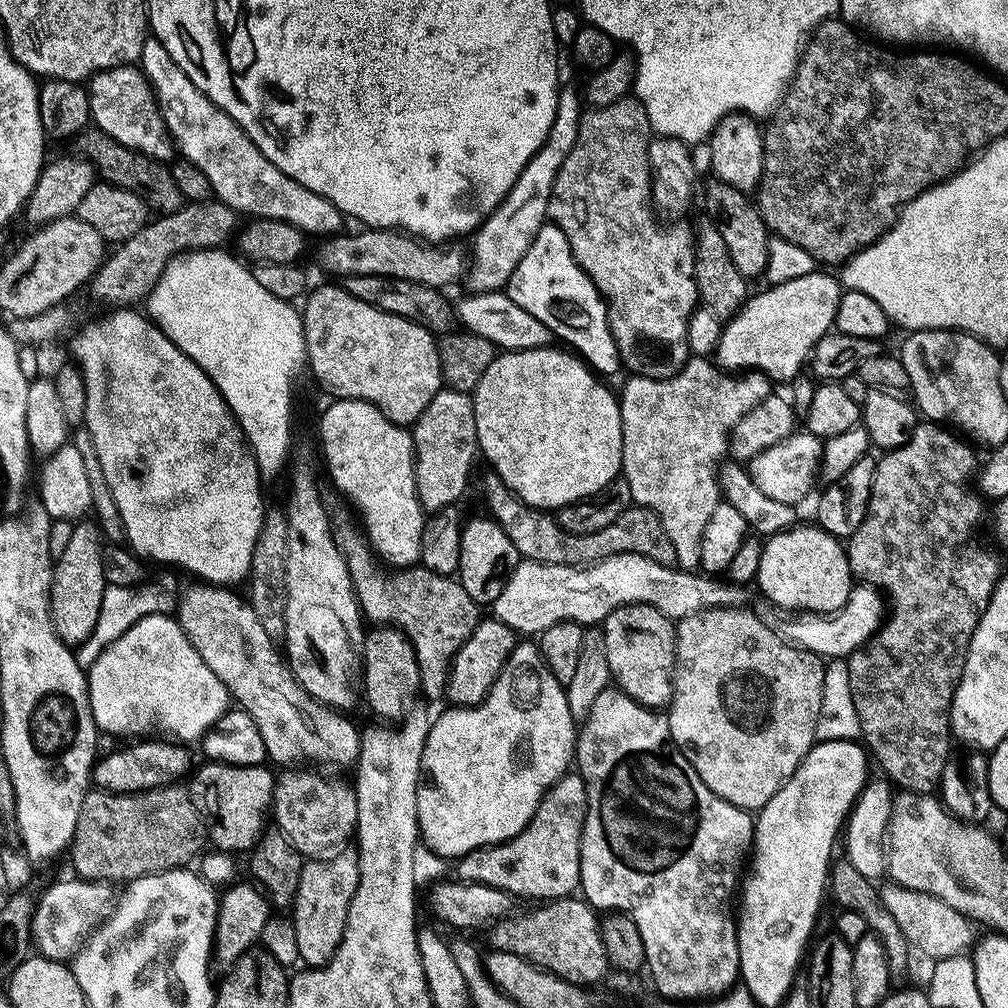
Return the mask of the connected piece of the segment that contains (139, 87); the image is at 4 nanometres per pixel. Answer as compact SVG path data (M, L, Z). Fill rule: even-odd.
M139 67L115 68L109 72L99 72L90 81L92 101L92 124L104 132L114 142L126 146L152 160L172 162L177 159L178 149L168 134L164 118L160 115L160 105L147 76Z

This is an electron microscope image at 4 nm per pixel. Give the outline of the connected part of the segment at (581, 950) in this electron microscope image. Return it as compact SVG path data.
M576 896L551 901L537 908L540 909L496 922L491 927L491 949L522 957L580 987L593 986L598 981L601 983L607 977L610 965L597 911L586 900Z

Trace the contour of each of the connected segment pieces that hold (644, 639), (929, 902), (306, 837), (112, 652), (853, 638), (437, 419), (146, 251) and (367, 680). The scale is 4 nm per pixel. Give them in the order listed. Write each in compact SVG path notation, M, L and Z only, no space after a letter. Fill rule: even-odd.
M631 604L614 610L602 625L615 687L643 708L664 710L672 703L672 695L676 693L676 630L677 625L669 616L648 604Z
M890 884L882 892L883 902L894 916L904 936L906 936L911 947L922 952L932 962L937 962L952 957L967 955L977 945L978 937L974 930L975 925L968 917L954 910L940 899L932 895L911 891L897 884Z
M288 770L277 779L272 814L277 829L289 839L291 845L306 858L325 855L332 848L343 847L357 833L359 822L358 798L351 783L327 780L316 772ZM344 819L344 824L339 824Z
M168 614L147 616L145 620L134 625L118 642L114 642L111 648L107 648L106 651L100 655L99 660L92 665L90 675L88 676L88 698L92 701L92 717L96 720L96 727L101 733L107 734L107 732L109 732L112 736L138 736L134 738L140 738L143 737L140 735L142 735L147 728L152 728L159 723L171 735L169 736L171 739L188 746L192 746L195 740L196 743L201 741L205 733L209 732L232 708L229 688L210 670L208 664L206 664L200 656L196 655L195 649L192 648L192 645L190 645L188 641L187 634L180 627L179 623Z
M871 585L853 587L850 599L842 611L822 615L817 612L805 612L799 617L799 647L812 652L824 660L846 660L858 649L864 647L883 628L886 619L886 600L883 593Z
M442 390L426 406L426 414L414 426L416 441L416 489L425 513L457 507L468 492L472 467L480 452L474 399L466 392Z
M219 202L212 204L189 203L178 214L162 216L144 225L144 229L134 238L115 249L116 252L107 257L106 263L90 281L92 296L100 304L109 304L112 310L120 310L125 306L136 306L136 303L147 301L152 295L166 266L178 256L186 252L206 252L220 250L228 239L237 235L241 227L241 217L233 208Z
M388 630L385 636L369 635L362 653L362 692L368 695L368 704L384 722L400 722L417 707L416 695L422 692L420 667L416 661L416 648L400 630Z

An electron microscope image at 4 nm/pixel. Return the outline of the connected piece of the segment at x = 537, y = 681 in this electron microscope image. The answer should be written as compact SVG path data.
M532 642L517 643L514 654L508 659L508 665L505 666L504 672L500 675L500 681L484 697L483 704L477 704L475 708L453 707L451 711L446 713L441 720L437 719L433 723L432 733L428 739L428 745L424 748L424 757L420 763L422 779L416 795L416 805L418 806L420 835L423 843L436 855L443 857L444 860L459 862L471 852L478 851L479 848L495 848L498 844L505 844L514 838L518 838L518 834L522 834L522 830L526 830L526 826L530 826L534 814L538 814L540 804L548 795L548 791L557 782L569 775L571 768L568 767L573 767L578 739L578 721L570 714L570 702L565 685L560 684L558 678L554 678L554 674L542 658L539 647Z

